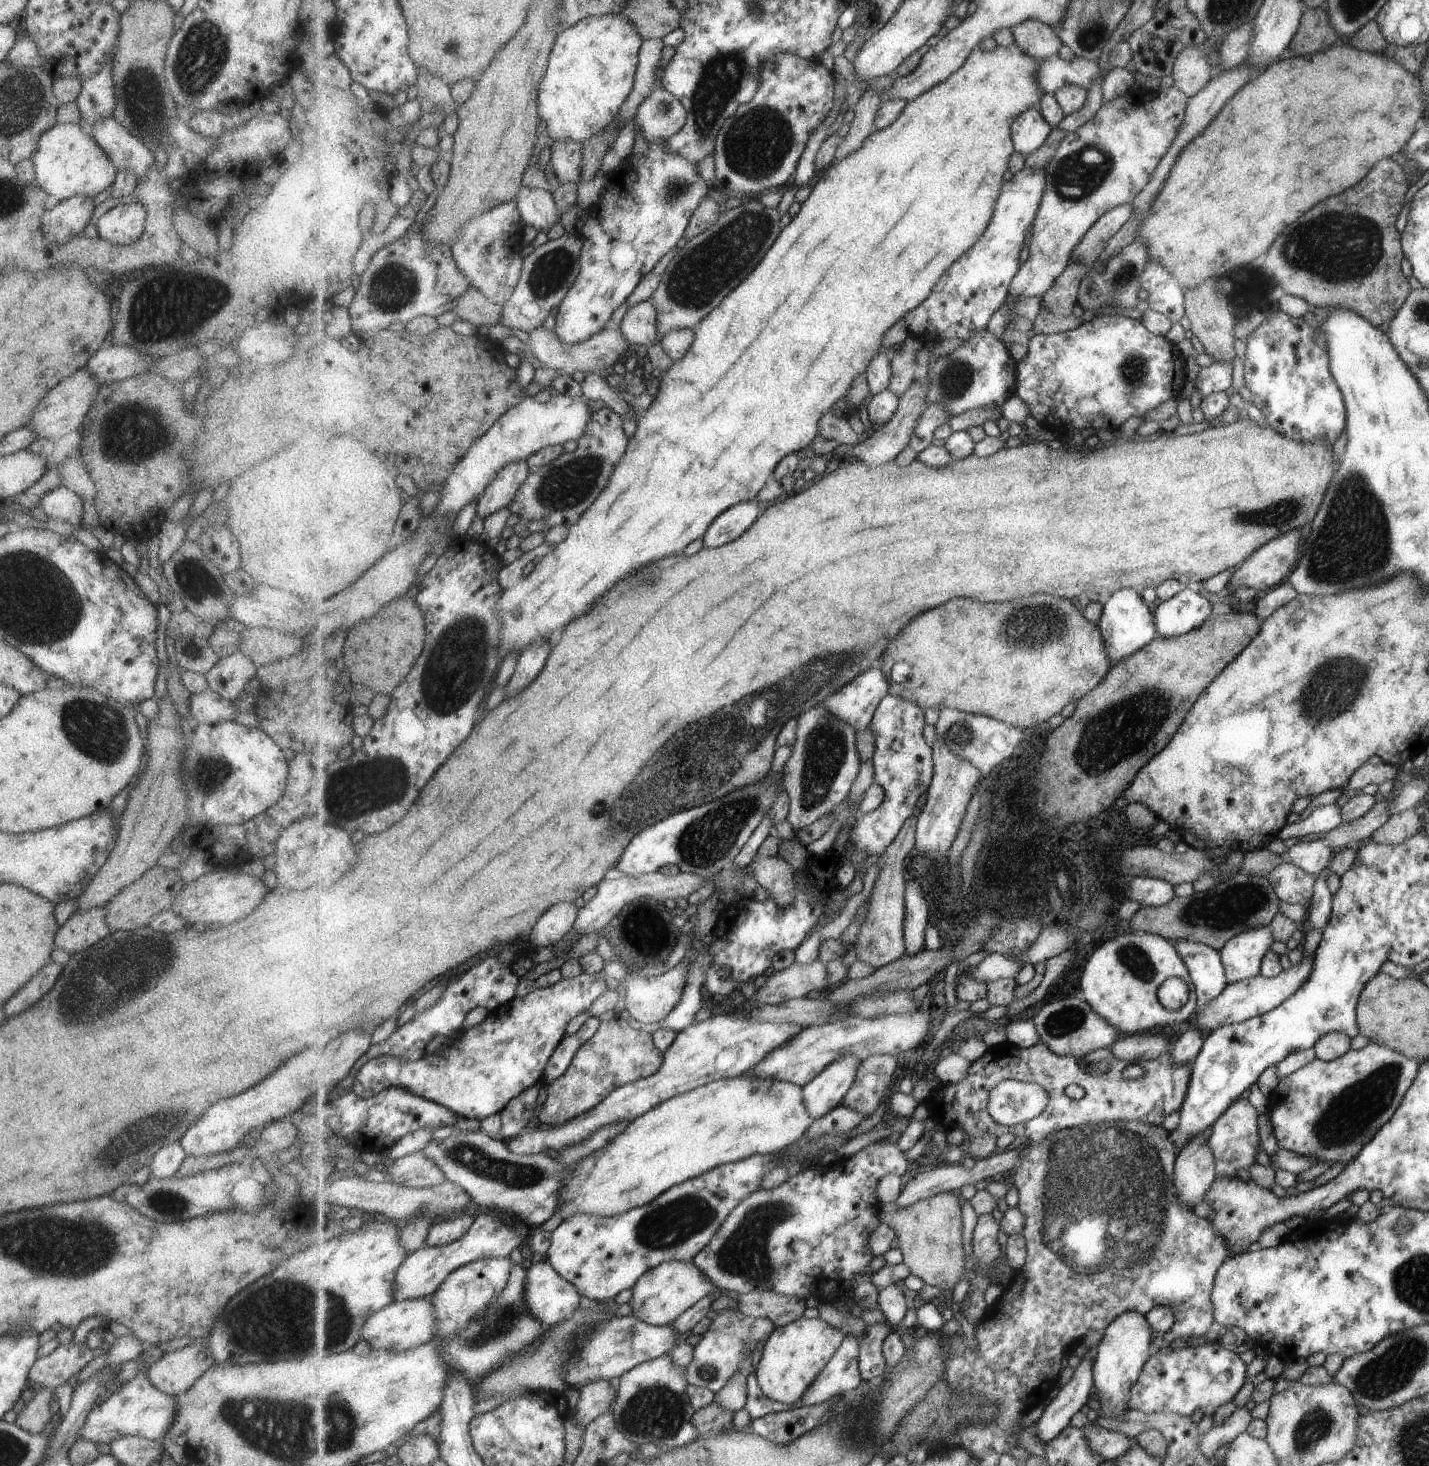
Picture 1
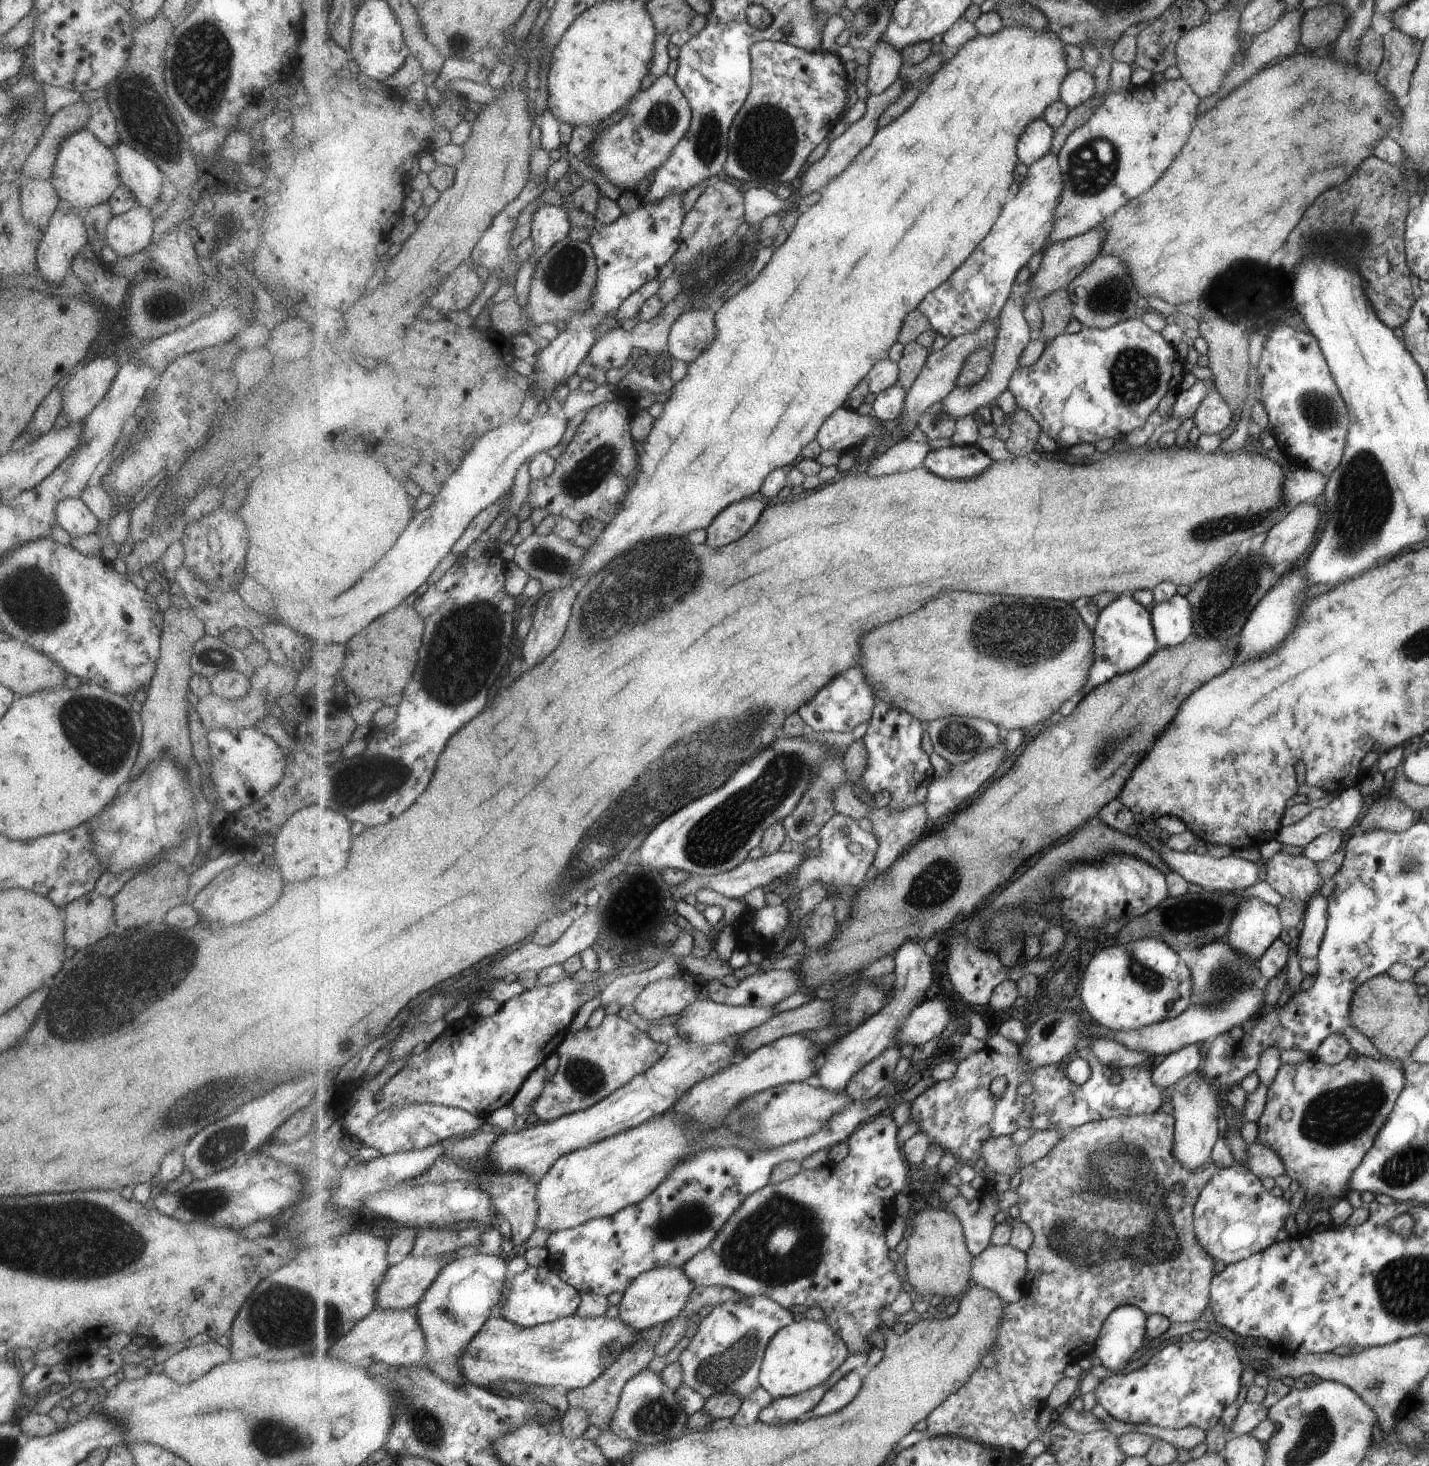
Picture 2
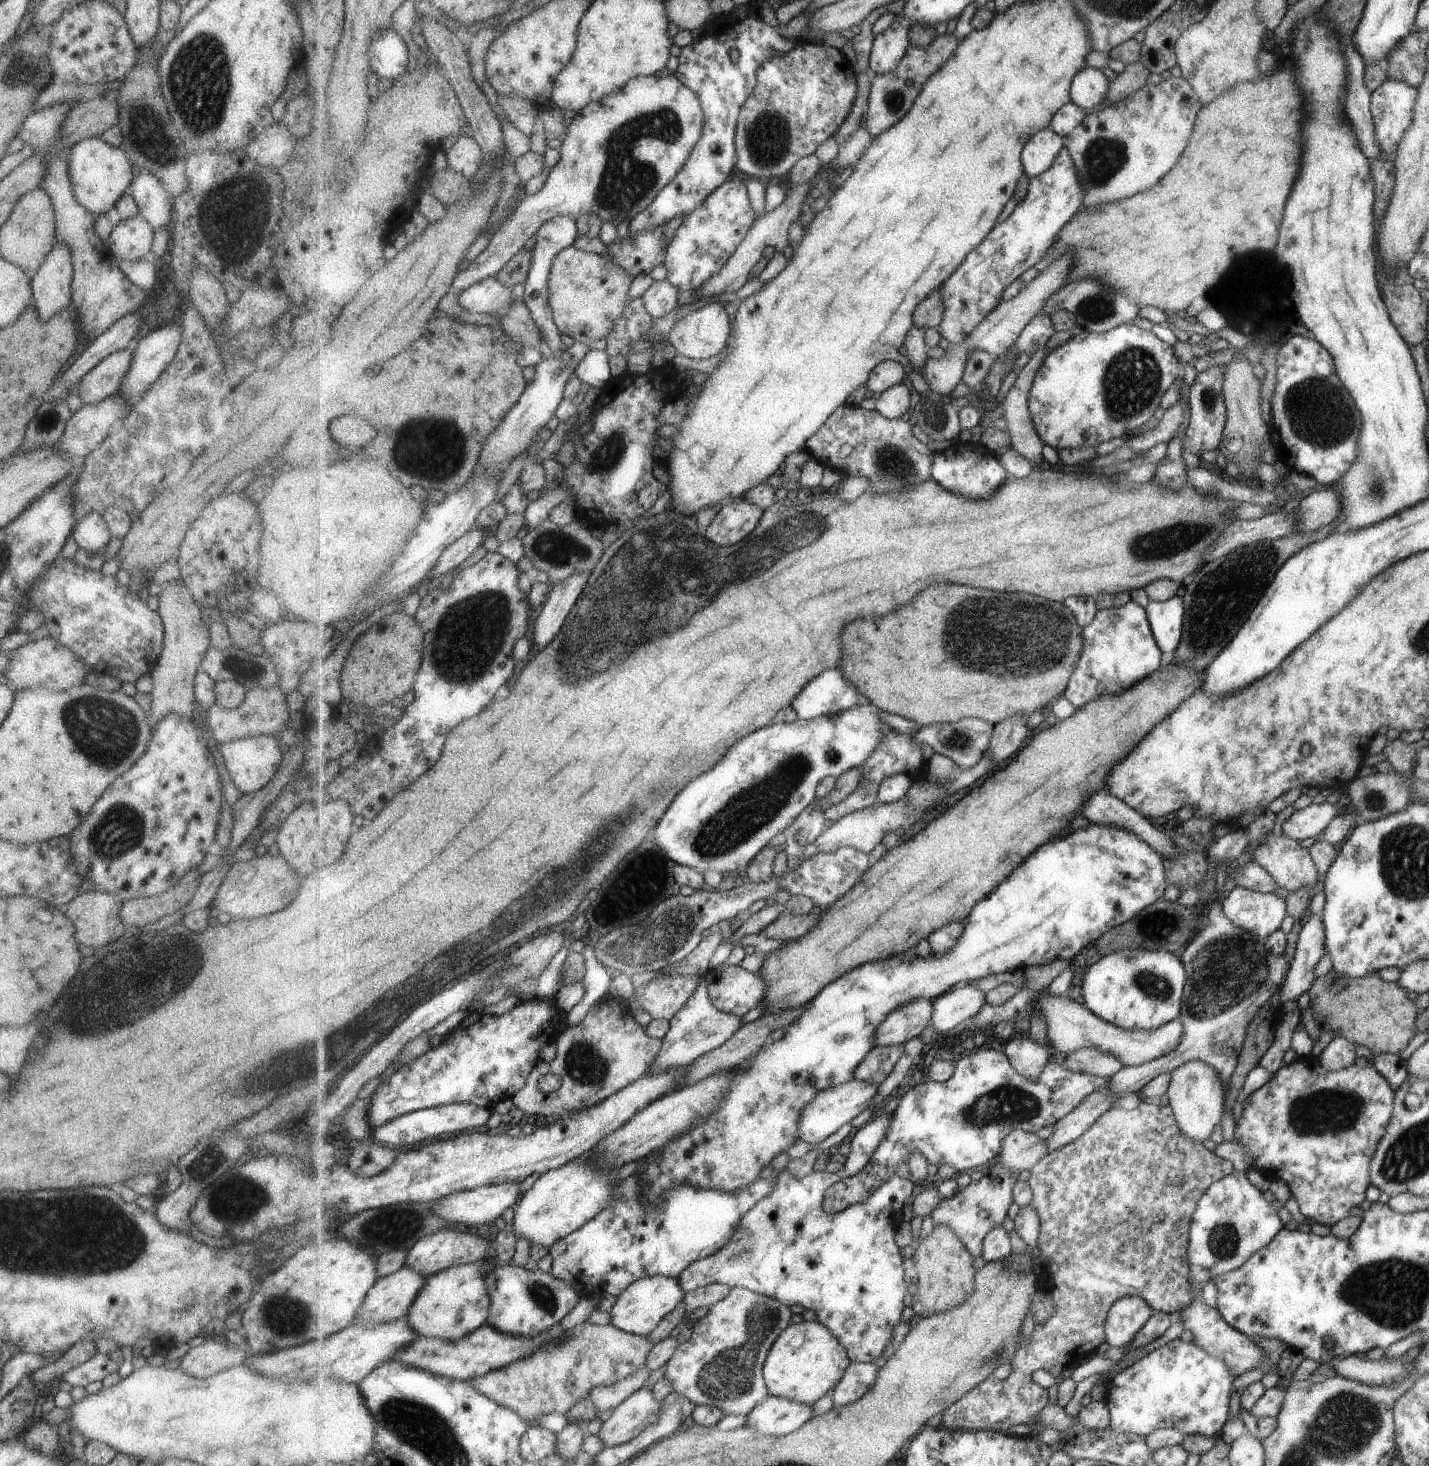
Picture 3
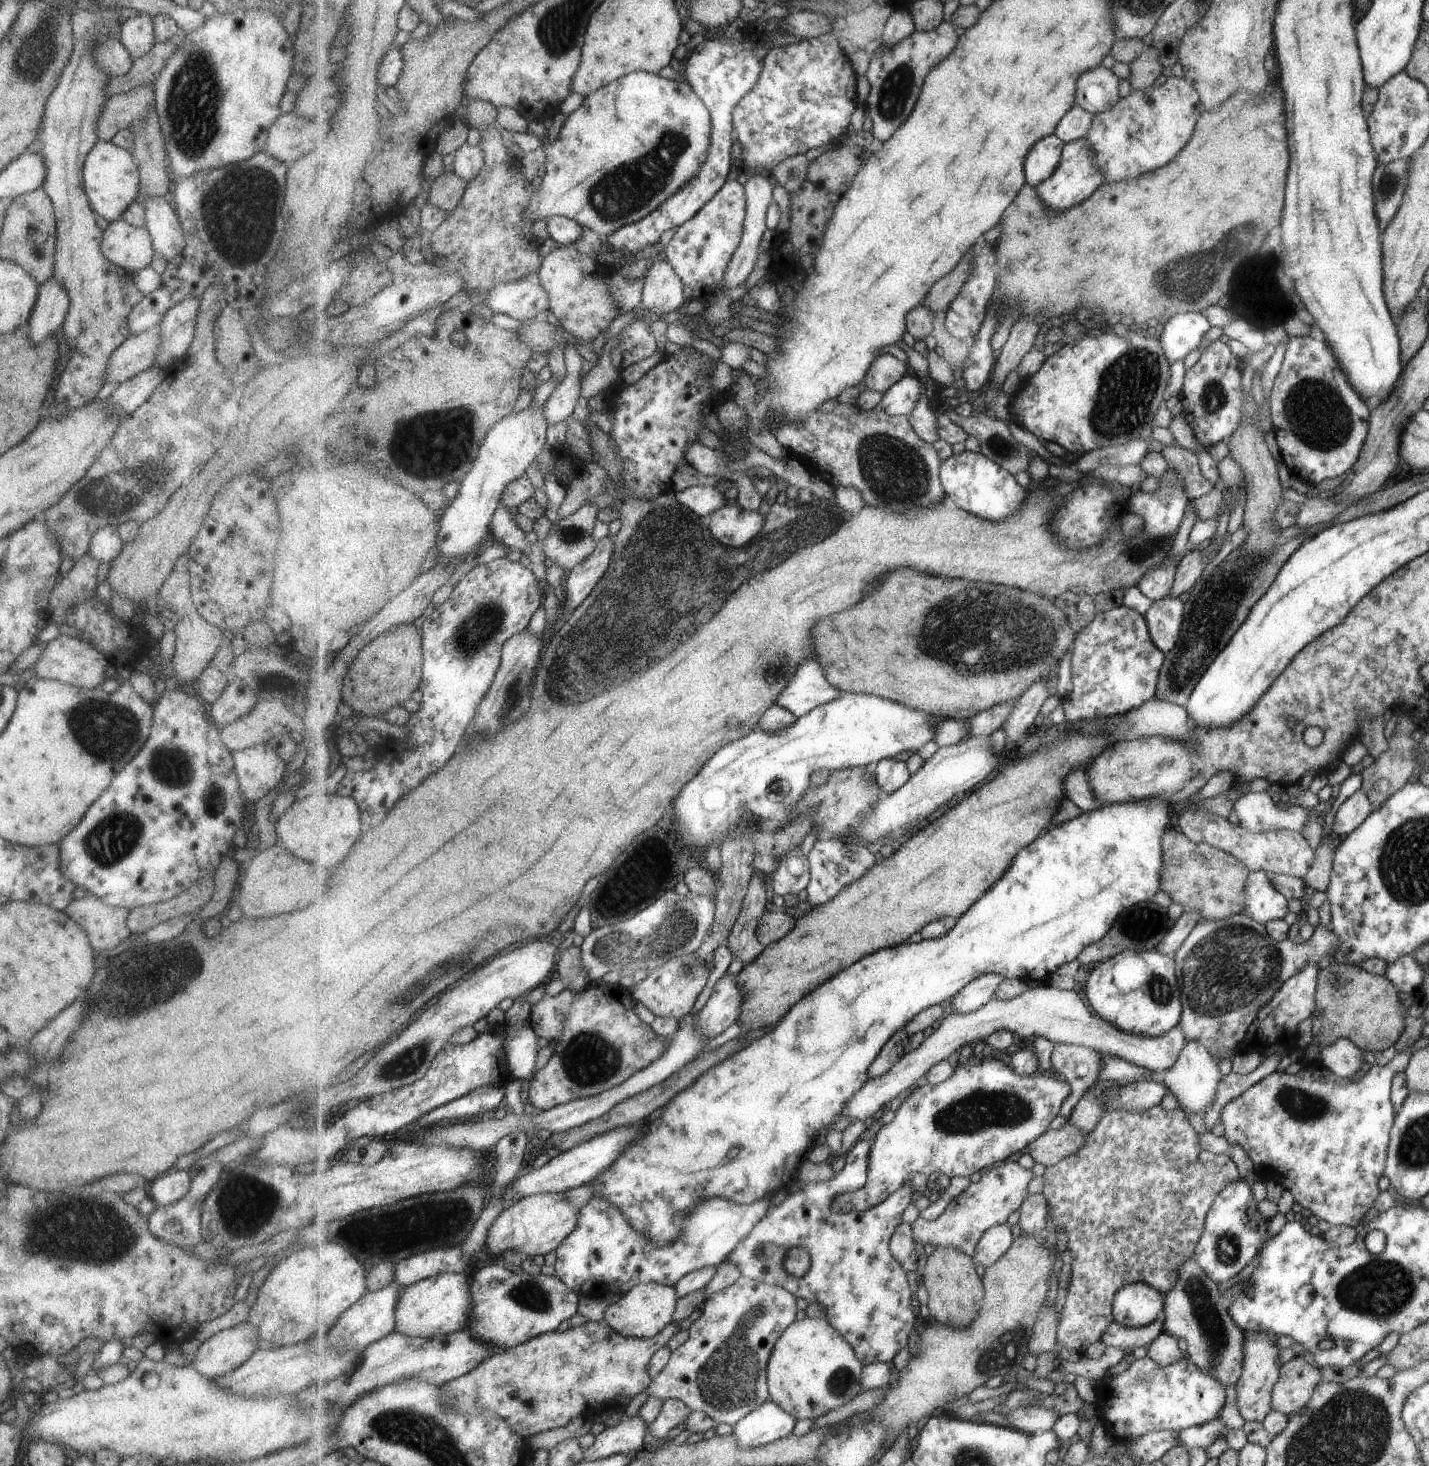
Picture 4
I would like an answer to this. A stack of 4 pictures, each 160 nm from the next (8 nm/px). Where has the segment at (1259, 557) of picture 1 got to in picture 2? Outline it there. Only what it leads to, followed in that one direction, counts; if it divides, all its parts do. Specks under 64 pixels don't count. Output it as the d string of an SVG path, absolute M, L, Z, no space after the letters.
M1296 504L1266 532L1260 547L1266 565L1293 562L1311 544L1319 521L1317 504Z

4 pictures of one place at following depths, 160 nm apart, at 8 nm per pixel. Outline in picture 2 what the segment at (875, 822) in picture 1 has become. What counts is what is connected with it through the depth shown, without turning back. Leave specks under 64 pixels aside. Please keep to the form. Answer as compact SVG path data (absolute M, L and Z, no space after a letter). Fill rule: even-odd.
M879 700L863 740L869 749L868 767L861 779L862 786L873 798L878 792L891 791L889 807L904 809L925 803L930 784L937 778L929 754L923 750L926 722L888 702ZM837 812L825 824L819 836L821 838L819 851L815 853L815 856L810 855L794 872L794 880L800 890L805 890L817 881L821 881L827 892L833 892L833 894L837 894L845 886L859 888L864 883L869 866L874 864L880 847L878 836L873 830L871 833L859 828L855 820Z

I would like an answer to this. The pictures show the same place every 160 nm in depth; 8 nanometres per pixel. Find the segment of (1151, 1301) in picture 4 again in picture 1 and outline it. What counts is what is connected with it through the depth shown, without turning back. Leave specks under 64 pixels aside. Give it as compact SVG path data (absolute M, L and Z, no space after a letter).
M1123 1312L1102 1332L1094 1360L1094 1386L1101 1403L1099 1413L1115 1418L1129 1411L1130 1388L1138 1380L1143 1363L1150 1358L1149 1343L1153 1337L1146 1317L1138 1312Z

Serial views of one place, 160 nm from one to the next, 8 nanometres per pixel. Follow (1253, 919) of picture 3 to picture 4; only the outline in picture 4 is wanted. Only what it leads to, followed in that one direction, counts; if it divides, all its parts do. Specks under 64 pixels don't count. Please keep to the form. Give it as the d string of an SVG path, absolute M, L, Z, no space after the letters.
M1263 870L1249 872L1245 889L1246 904L1243 904L1240 913L1263 926L1271 920L1283 919L1288 912L1286 898L1270 884L1269 876Z

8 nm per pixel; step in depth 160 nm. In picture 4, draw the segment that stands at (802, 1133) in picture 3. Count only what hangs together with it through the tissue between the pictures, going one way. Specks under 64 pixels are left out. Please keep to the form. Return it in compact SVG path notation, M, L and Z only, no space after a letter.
M1043 984L1029 988L1021 996L1010 1000L994 998L971 1014L948 1015L942 1020L942 1025L926 1038L919 1048L908 1053L894 1068L891 1068L891 1071L878 1078L867 1080L863 1088L847 1100L843 1115L833 1120L831 1124L827 1124L826 1128L819 1130L818 1136L815 1136L814 1146L825 1144L831 1126L840 1118L851 1117L853 1120L864 1120L873 1116L880 1108L885 1109L886 1105L894 1106L899 1094L923 1079L935 1064L947 1060L953 1052L958 1052L966 1044L975 1044L1001 1030L1014 1032L1023 1038L1043 1036L1055 1044L1092 1047L1103 1055L1117 1056L1119 1060L1146 1068L1158 1075L1173 1066L1184 1044L1183 1034L1177 1025L1166 1035L1157 1037L1129 1034L1129 1032L1118 1030L1115 1024L1103 1020L1089 1004L1083 1002L1081 997L1077 992L1060 990Z

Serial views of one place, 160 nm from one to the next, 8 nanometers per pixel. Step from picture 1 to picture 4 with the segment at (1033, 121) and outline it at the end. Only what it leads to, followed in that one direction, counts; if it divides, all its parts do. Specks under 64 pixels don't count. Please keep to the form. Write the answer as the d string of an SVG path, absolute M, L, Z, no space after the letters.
M1056 133L1039 140L1025 160L1027 183L1036 188L1051 178L1061 163L1065 147L1066 143Z

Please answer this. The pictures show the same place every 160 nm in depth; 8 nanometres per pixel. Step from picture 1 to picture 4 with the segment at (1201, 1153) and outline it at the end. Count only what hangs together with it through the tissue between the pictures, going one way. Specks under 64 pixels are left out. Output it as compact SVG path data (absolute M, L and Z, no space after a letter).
M1193 1039L1184 1042L1177 1060L1173 1062L1173 1066L1160 1074L1161 1081L1175 1098L1178 1108L1183 1112L1199 1115L1203 1115L1211 1108L1211 1100L1215 1098L1215 1088L1217 1088L1219 1078L1221 1076L1219 1076L1217 1062L1201 1044L1197 1044L1197 1040Z

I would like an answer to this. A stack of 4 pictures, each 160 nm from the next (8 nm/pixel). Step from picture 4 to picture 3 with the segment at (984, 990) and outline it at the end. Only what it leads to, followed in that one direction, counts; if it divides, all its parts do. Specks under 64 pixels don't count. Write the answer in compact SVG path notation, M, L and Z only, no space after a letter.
M973 984L969 986L958 986L951 991L945 992L942 996L934 1000L933 1015L931 1016L931 1026L934 1032L949 1032L961 1022L976 1017L985 1007L985 992L975 988Z

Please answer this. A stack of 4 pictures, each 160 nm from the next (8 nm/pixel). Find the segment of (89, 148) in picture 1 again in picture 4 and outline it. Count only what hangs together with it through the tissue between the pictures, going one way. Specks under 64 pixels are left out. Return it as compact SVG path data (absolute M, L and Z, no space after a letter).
M98 140L84 158L81 166L81 186L92 212L108 223L120 220L121 212L131 202L136 201L138 196L139 176L132 155L109 141Z

